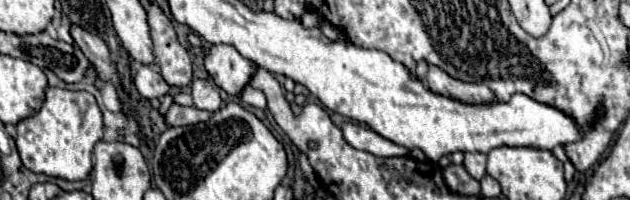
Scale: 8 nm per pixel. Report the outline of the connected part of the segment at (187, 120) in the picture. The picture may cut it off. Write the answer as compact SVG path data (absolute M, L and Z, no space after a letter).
M172 104L164 120L166 120L168 126L190 126L190 124L196 124L196 122L206 122L210 116L212 116L212 112L198 110L196 106L184 108L184 106Z

